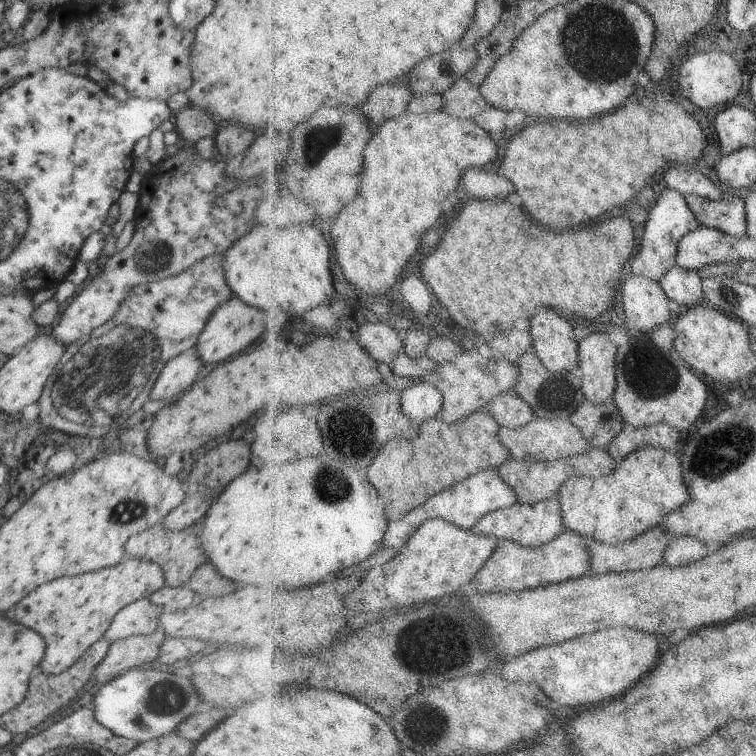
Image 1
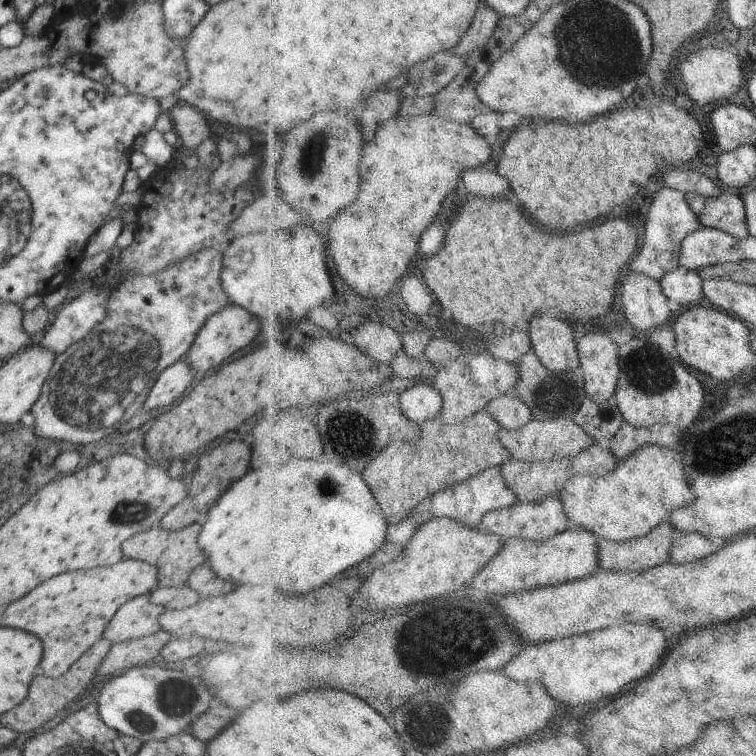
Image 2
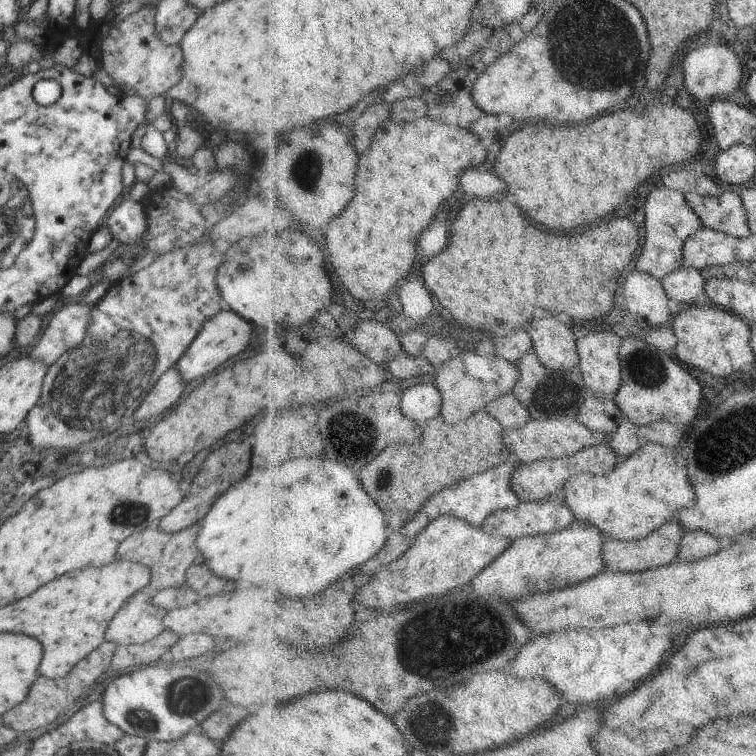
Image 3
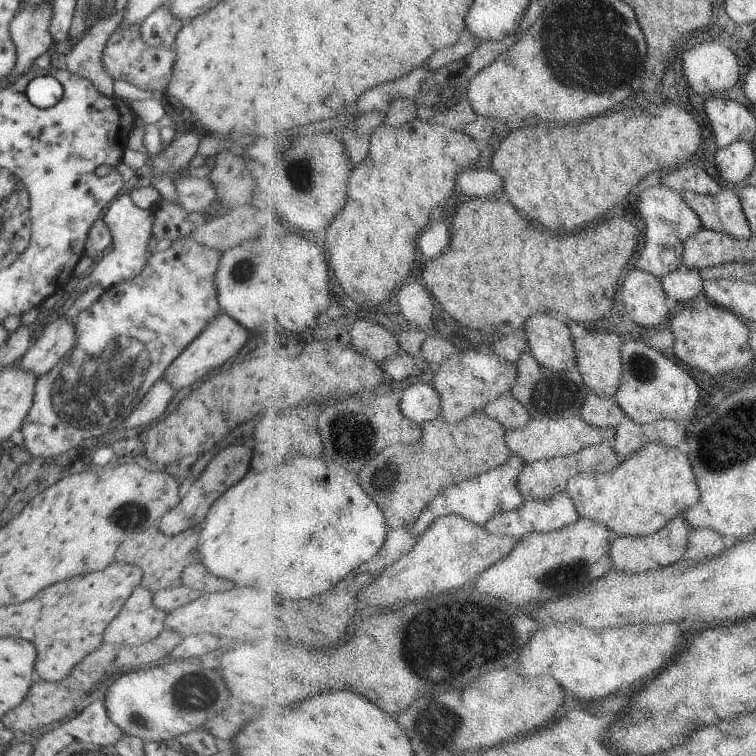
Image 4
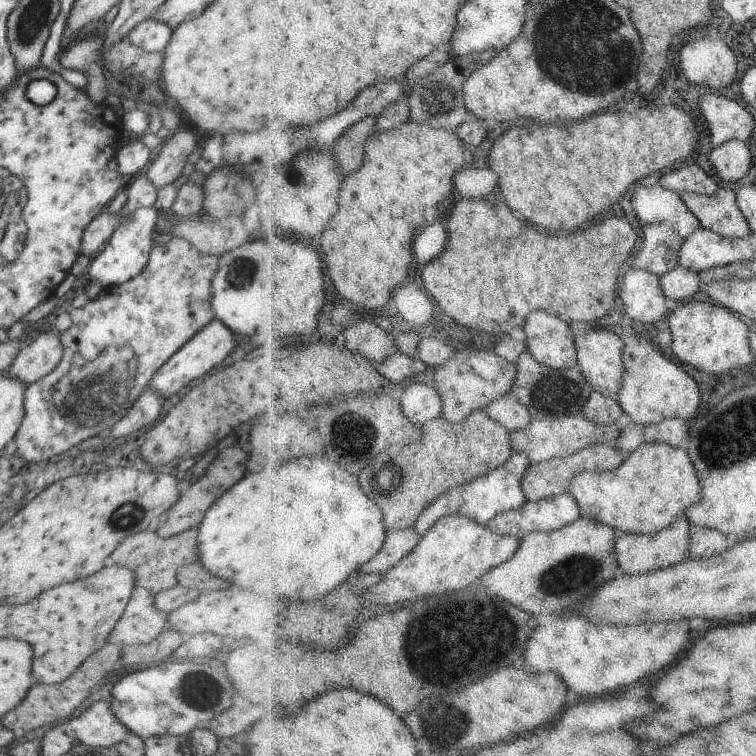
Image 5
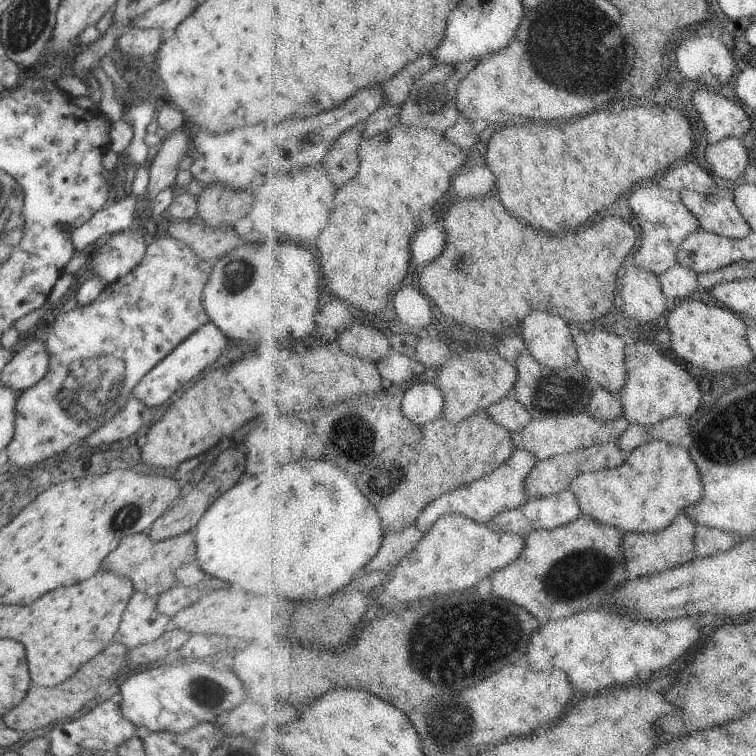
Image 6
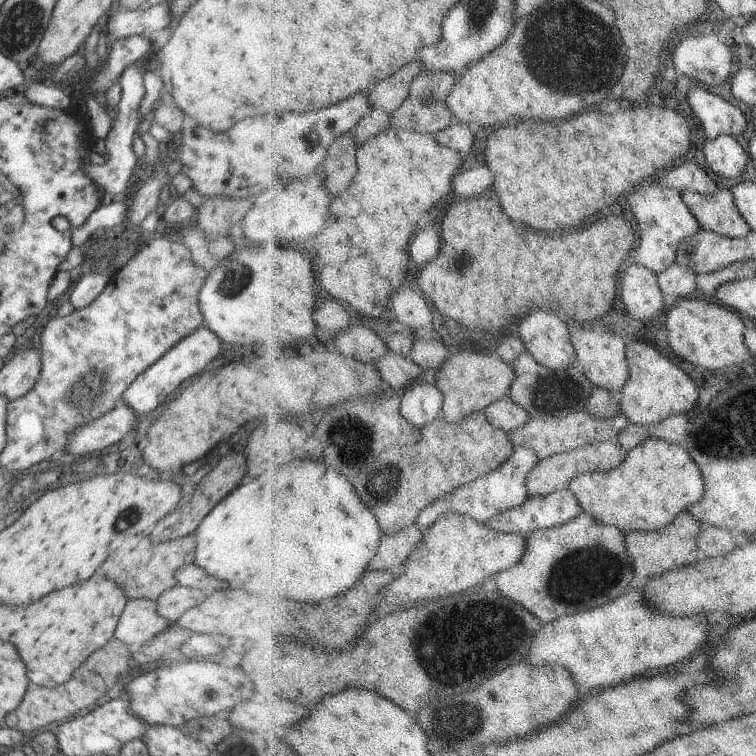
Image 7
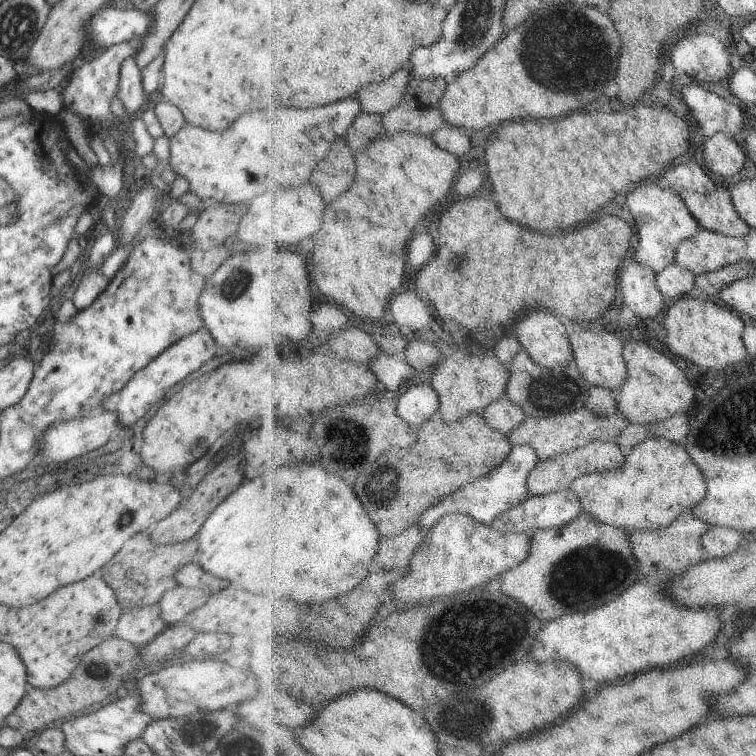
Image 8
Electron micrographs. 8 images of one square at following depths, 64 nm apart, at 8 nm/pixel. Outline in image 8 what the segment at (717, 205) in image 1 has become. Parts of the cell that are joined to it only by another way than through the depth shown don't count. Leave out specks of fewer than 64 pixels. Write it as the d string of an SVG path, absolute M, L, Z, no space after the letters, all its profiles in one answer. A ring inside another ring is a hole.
M728 188L710 194L692 189L681 193L704 229L732 238L745 237L752 230L749 223L737 213L733 194Z

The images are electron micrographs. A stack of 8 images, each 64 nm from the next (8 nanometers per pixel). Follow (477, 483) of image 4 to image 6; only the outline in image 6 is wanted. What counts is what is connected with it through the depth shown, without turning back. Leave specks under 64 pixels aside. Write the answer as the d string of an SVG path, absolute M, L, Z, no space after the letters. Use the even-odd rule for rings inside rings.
M517 449L514 456L496 472L438 498L418 519L418 528L420 528L422 532L425 532L425 534L428 534L442 517L454 513L469 516L479 523L488 525L490 521L494 520L504 511L514 510L524 506L531 499L528 494L526 480L528 480L530 476L530 472L536 468L538 462L538 458L536 458L532 452Z

